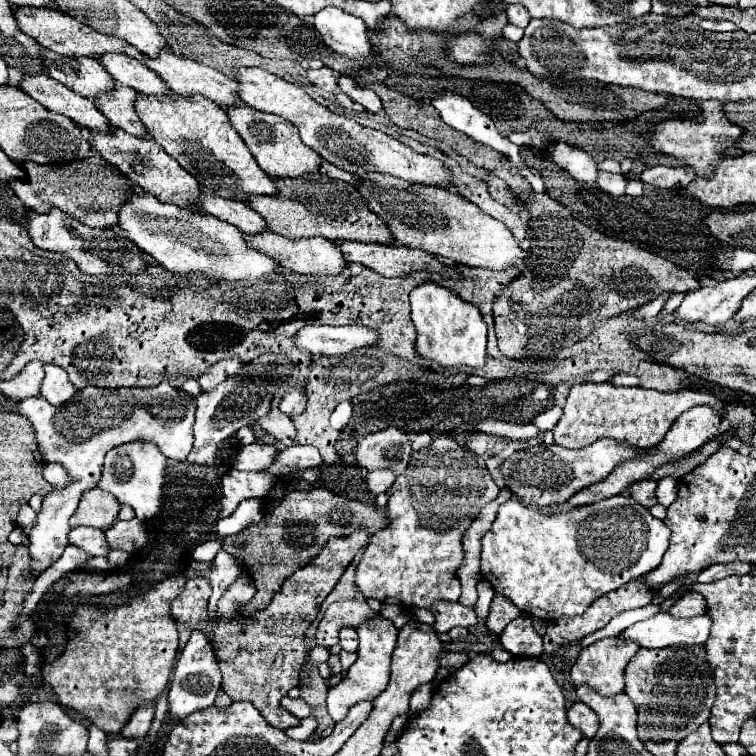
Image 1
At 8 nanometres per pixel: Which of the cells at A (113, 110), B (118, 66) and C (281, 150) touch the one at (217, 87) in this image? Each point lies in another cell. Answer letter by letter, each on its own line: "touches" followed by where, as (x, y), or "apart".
A: apart
B: touches (160, 77)
C: touches (232, 105)

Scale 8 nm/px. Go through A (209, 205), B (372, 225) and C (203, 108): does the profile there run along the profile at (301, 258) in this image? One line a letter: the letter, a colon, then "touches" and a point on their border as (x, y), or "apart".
A: touches (256, 233)
B: touches (302, 237)
C: apart

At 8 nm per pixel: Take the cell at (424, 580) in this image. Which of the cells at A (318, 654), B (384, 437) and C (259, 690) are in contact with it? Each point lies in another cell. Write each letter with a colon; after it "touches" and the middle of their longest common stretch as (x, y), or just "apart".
A: apart
B: touches (406, 466)
C: touches (368, 542)

